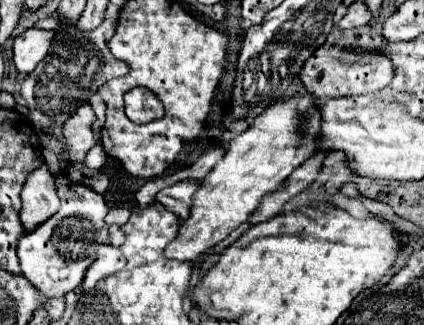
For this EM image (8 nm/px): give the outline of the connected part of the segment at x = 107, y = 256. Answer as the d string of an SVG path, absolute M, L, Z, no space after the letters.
M101 244L101 248L97 250L97 260L89 266L89 272L85 272L85 280L83 280L81 286L85 290L95 288L95 284L101 278L105 278L105 276L109 276L109 274L125 268L125 262L127 260L125 260L121 248L111 246L111 244Z

